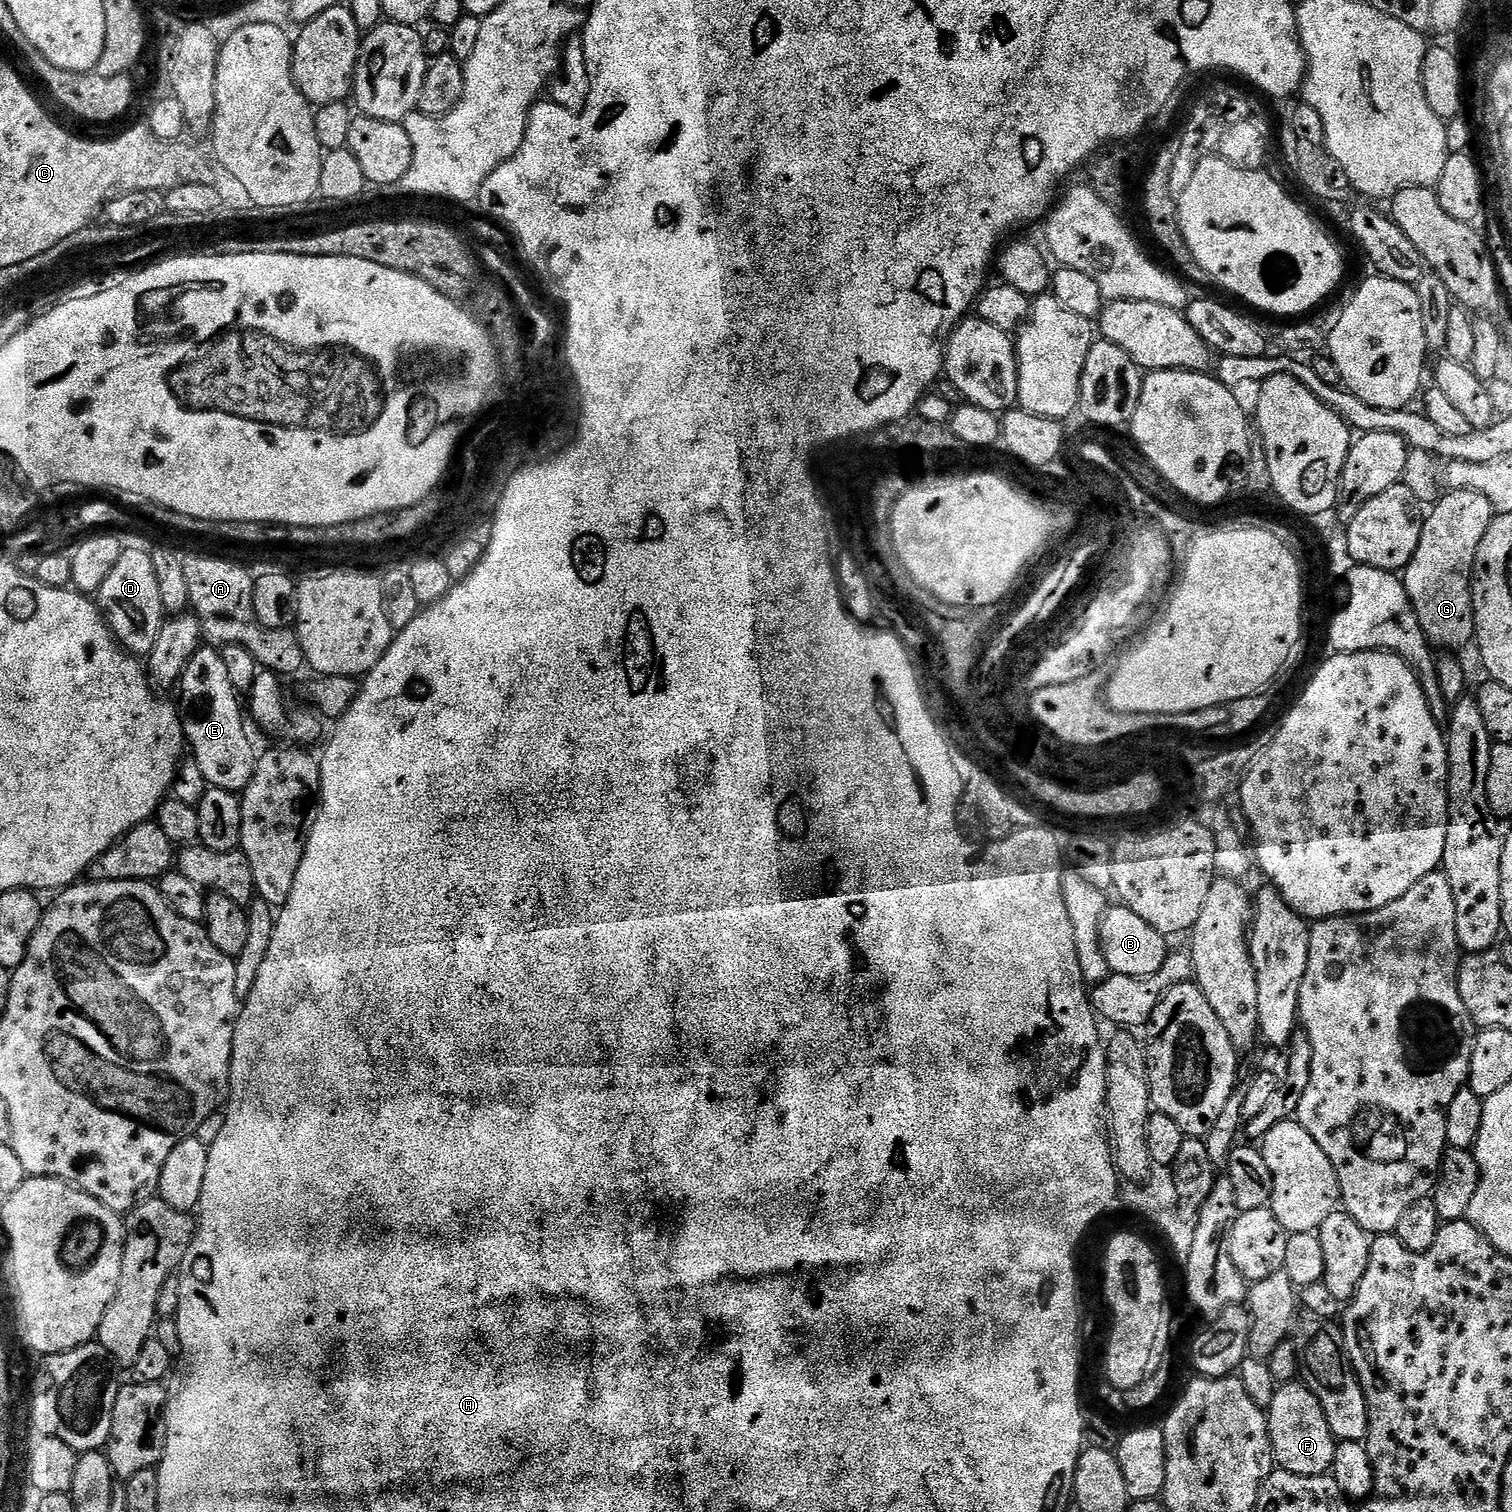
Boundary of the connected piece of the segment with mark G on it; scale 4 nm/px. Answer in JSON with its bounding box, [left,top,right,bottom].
[1402,487,1494,650]

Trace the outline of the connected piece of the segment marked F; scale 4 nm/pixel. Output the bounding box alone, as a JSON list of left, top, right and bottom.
[1266,1382,1338,1476]

